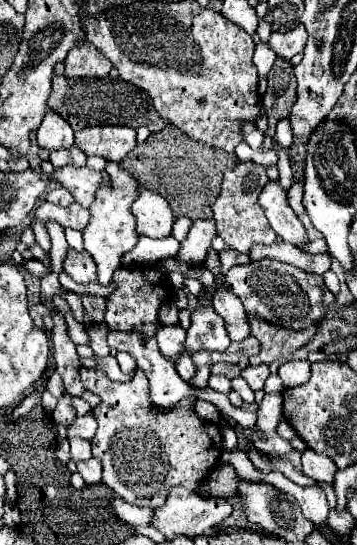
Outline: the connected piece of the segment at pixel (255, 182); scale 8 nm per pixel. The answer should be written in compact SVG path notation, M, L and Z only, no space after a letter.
M242 161L232 171L224 173L222 191L214 203L216 231L226 241L228 247L240 253L248 253L254 243L272 245L276 241L276 233L270 229L270 223L266 221L266 215L258 205L258 193L262 191L262 185L266 181L268 181L268 175L264 171L264 165L256 165L252 161Z

